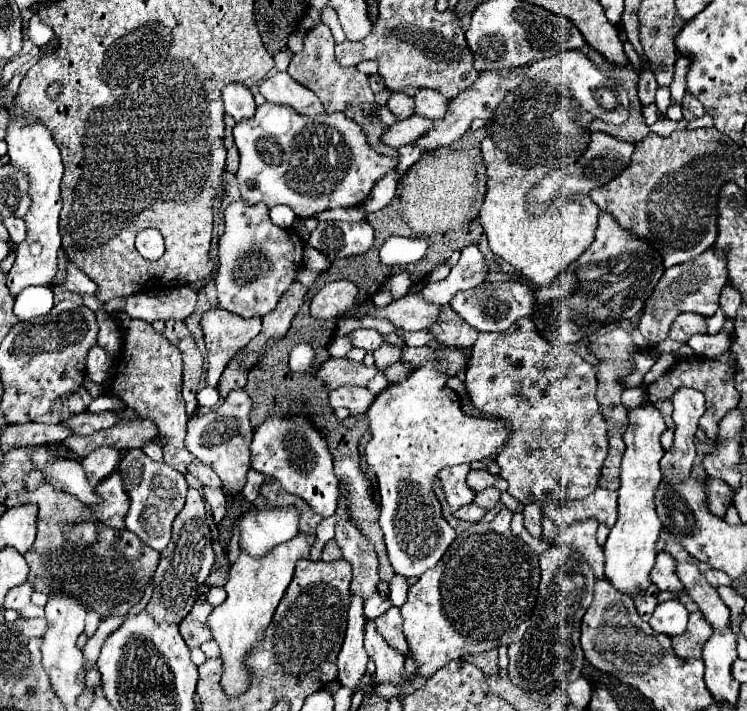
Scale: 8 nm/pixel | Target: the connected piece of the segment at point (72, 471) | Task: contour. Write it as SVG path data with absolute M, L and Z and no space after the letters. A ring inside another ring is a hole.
M37 447L33 453L33 461L37 463L39 471L47 475L47 481L57 489L77 497L83 505L99 503L99 495L89 485L87 475L77 459L61 459L47 447Z

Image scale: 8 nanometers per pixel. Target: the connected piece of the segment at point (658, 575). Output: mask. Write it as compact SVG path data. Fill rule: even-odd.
M667 551L657 553L657 563L651 571L651 581L659 591L683 591L683 583L675 571L675 559Z

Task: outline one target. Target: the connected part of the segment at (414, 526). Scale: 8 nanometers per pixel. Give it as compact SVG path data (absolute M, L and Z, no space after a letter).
M425 363L423 367L415 369L407 381L399 385L389 385L383 389L371 407L363 413L363 419L369 427L371 441L365 447L365 459L373 467L379 479L379 493L381 493L381 529L385 533L385 545L389 553L389 561L395 573L417 579L427 569L435 567L437 561L443 557L447 547L455 539L455 529L441 515L441 505L433 493L433 481L443 467L473 463L491 455L497 455L507 443L507 427L491 417L467 417L461 411L459 395L447 387L447 379L435 369L433 363Z

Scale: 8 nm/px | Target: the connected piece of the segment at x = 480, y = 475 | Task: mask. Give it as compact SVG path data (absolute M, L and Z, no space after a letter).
M469 471L469 475L467 475L467 485L469 485L475 493L479 493L479 491L483 491L483 489L487 489L487 487L495 487L495 489L499 489L499 491L507 491L507 481L501 479L499 475L491 475L489 471Z

